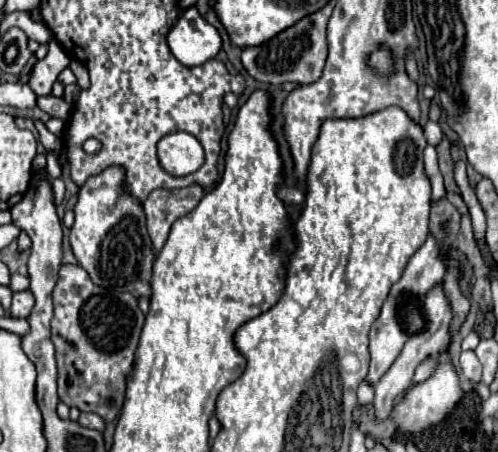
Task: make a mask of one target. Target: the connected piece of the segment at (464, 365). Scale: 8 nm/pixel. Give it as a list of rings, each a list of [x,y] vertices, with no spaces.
[[[473,350],[461,352],[459,364],[461,364],[461,372],[465,378],[469,378],[471,382],[481,382],[481,362],[477,360]]]

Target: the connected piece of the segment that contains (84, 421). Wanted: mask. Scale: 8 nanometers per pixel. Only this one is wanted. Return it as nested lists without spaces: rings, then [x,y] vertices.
[[[81,414],[81,416],[79,416],[79,424],[85,426],[85,428],[99,430],[99,432],[105,430],[105,421],[101,416],[97,416],[97,414]]]

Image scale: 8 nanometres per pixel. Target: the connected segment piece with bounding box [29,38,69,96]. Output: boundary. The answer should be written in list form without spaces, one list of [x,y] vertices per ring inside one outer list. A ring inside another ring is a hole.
[[[53,38],[49,42],[49,54],[43,60],[37,60],[31,68],[31,80],[29,86],[37,96],[51,94],[53,82],[57,80],[57,74],[69,66],[69,56],[61,48],[61,44]]]

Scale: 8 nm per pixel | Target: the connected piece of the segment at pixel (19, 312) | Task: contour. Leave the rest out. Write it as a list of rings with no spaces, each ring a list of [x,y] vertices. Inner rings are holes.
[[[29,290],[17,292],[17,294],[13,294],[9,316],[11,318],[27,318],[33,310],[33,304],[35,304],[35,300],[33,300],[33,294]]]

